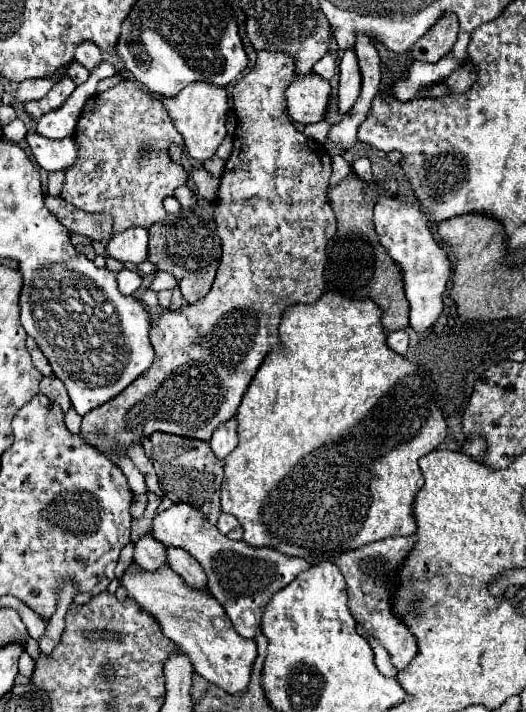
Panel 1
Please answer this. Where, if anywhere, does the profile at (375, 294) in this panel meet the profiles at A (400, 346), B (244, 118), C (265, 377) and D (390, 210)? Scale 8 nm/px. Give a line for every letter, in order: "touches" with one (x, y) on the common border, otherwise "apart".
A: touches (396, 330)
B: touches (331, 237)
C: touches (362, 298)
D: touches (391, 258)

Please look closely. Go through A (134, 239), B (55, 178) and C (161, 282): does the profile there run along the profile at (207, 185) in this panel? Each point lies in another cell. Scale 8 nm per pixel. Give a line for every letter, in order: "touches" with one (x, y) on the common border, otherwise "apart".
A: apart
B: apart
C: apart

